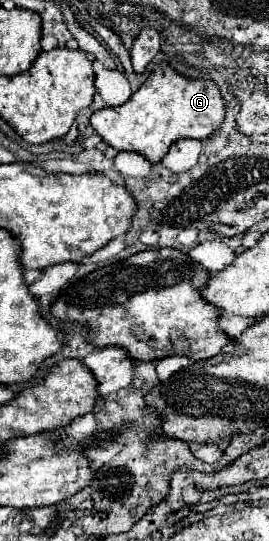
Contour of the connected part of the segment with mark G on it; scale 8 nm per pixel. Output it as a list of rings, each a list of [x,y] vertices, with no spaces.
[[[168,62],[156,64],[148,82],[118,108],[96,110],[90,118],[92,128],[104,142],[118,152],[140,152],[152,164],[160,162],[168,148],[180,138],[208,138],[222,124],[226,114],[220,88],[212,80],[192,80],[178,74]]]

